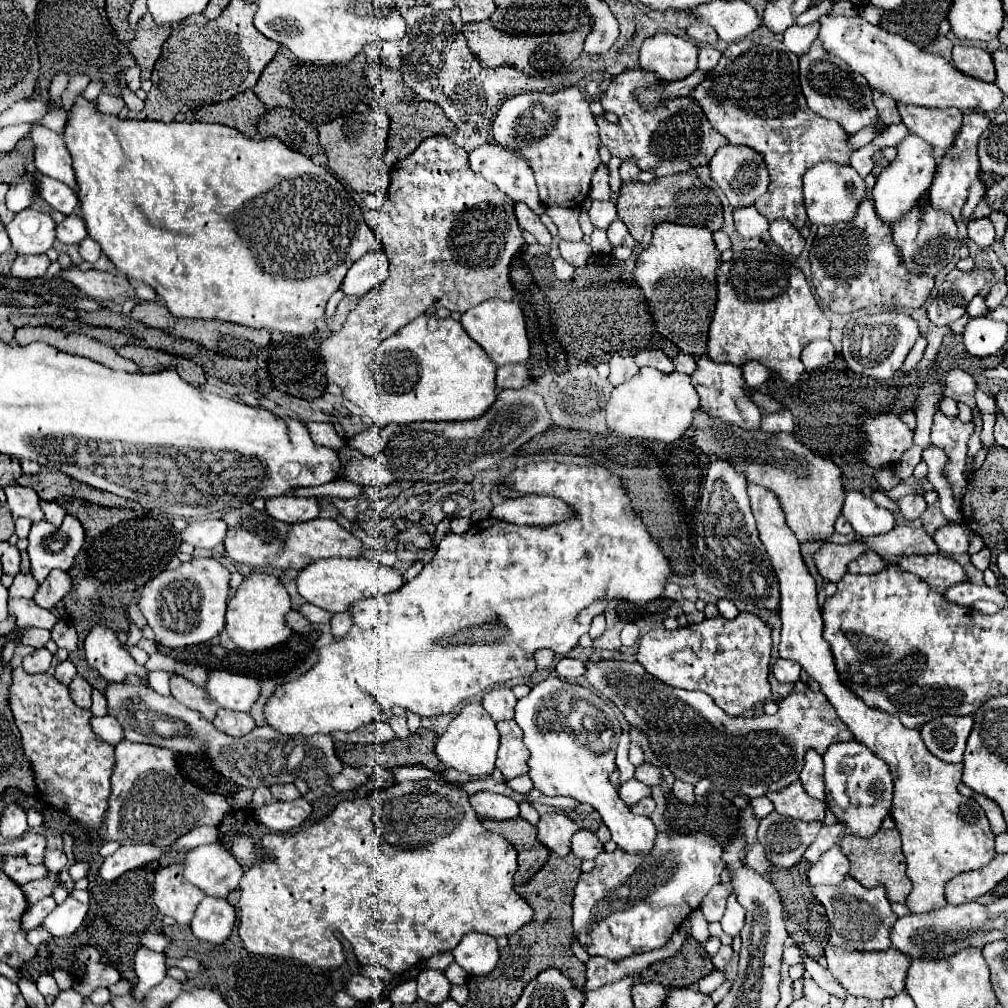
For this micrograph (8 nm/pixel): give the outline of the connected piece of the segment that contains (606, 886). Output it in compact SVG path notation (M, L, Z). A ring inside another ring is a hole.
M659 831L647 855L631 855L621 849L599 853L595 867L581 873L575 885L573 927L581 945L589 955L607 959L623 959L663 947L685 917L693 909L699 909L703 897L719 883L721 871L725 869L721 851L723 847L701 831L695 835L669 835Z

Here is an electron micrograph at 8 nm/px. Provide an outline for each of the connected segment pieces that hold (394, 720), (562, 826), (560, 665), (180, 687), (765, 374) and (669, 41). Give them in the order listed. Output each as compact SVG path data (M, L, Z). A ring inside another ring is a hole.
M393 715L393 717L389 719L389 725L391 725L391 729L395 731L395 735L397 735L399 739L407 739L407 737L409 737L409 729L407 729L407 719L405 719L405 717Z
M549 813L543 815L537 825L537 839L555 855L565 857L571 847L571 835L579 827L563 813Z
M563 657L557 661L557 669L555 669L557 677L561 679L577 679L583 675L583 661L581 659L571 659L571 657Z
M174 675L170 679L170 691L171 695L175 696L178 702L182 702L189 709L198 711L208 721L213 721L215 711L219 707L217 707L215 701L211 701L207 697L203 687L197 687L191 681L185 681L185 678Z
M755 361L745 363L741 369L743 369L743 373L745 373L743 377L751 389L759 389L769 379L769 369L765 369L763 365L759 365Z
M669 33L653 35L653 37L645 39L643 45L641 45L639 67L643 71L655 73L655 77L659 81L679 81L679 79L685 79L687 75L691 75L697 69L697 45L687 41L687 39L681 39L677 35L669 35Z

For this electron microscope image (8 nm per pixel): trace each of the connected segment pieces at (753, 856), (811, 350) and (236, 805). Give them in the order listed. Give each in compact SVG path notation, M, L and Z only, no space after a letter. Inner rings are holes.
M755 843L755 845L749 847L747 865L751 865L759 873L769 873L773 869L773 863L769 861L769 857L765 855L765 851L763 851L763 847L759 843Z
M819 339L819 341L811 341L803 353L801 353L801 361L805 365L807 371L815 371L819 367L825 367L829 365L831 361L835 359L835 351L833 351L833 345L831 341L827 339Z
M241 788L231 799L231 806L234 809L239 809L251 801L254 789Z

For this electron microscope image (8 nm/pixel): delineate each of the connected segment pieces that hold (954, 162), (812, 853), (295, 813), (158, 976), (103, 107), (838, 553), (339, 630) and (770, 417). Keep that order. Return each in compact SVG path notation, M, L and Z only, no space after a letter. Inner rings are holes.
M967 113L963 117L963 127L957 135L955 147L945 155L945 159L939 165L939 171L933 179L931 193L929 193L929 203L933 209L949 213L953 219L969 219L979 205L979 201L985 195L985 183L981 181L979 173L979 159L977 159L977 139L987 129L989 117L985 113Z
M837 821L835 825L825 825L825 827L819 831L817 839L815 839L815 841L807 847L807 851L803 853L803 859L809 861L809 863L815 863L823 851L827 851L831 845L839 843L839 837L841 837L845 831L847 831L847 827L843 827L841 821Z
M303 797L289 801L289 803L275 801L255 811L257 821L267 825L273 831L287 831L291 827L297 827L301 825L301 821L309 817L309 813L311 813L311 803Z
M139 947L139 951L135 953L135 975L137 985L133 989L133 997L137 1001L143 1001L147 991L161 983L165 977L165 955Z
M101 93L101 95L97 97L97 109L99 109L101 113L117 115L123 107L125 107L125 103L123 103L121 97L113 97L113 95L107 95L107 93Z
M823 543L819 551L815 553L813 561L819 571L819 575L825 581L839 581L845 575L847 563L851 559L857 559L863 553L863 547L859 543L849 543L849 545L835 545L835 543Z
M348 611L336 613L331 619L331 628L333 634L346 634L353 625L353 619Z
M787 409L777 411L777 413L765 413L761 417L761 429L765 433L779 433L779 431L793 431L793 417Z

